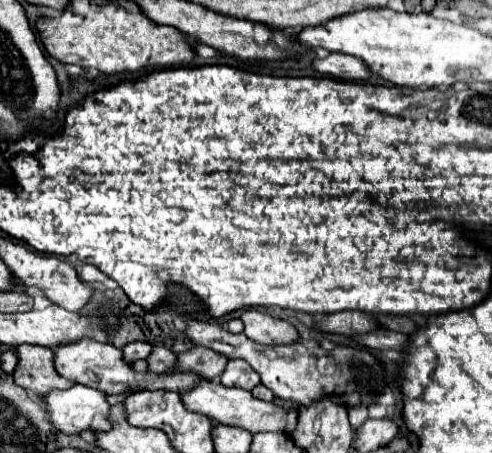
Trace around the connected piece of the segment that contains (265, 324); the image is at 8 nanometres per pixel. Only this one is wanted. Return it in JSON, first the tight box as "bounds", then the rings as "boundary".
{"bounds":[241,309,299,345],"boundary":[[[245,309],[241,313],[245,335],[263,345],[287,345],[299,341],[299,333],[287,321],[275,319],[259,309]]]}

